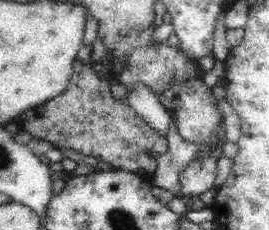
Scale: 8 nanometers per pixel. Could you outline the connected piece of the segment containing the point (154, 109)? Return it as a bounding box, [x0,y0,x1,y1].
[125,86,173,138]

